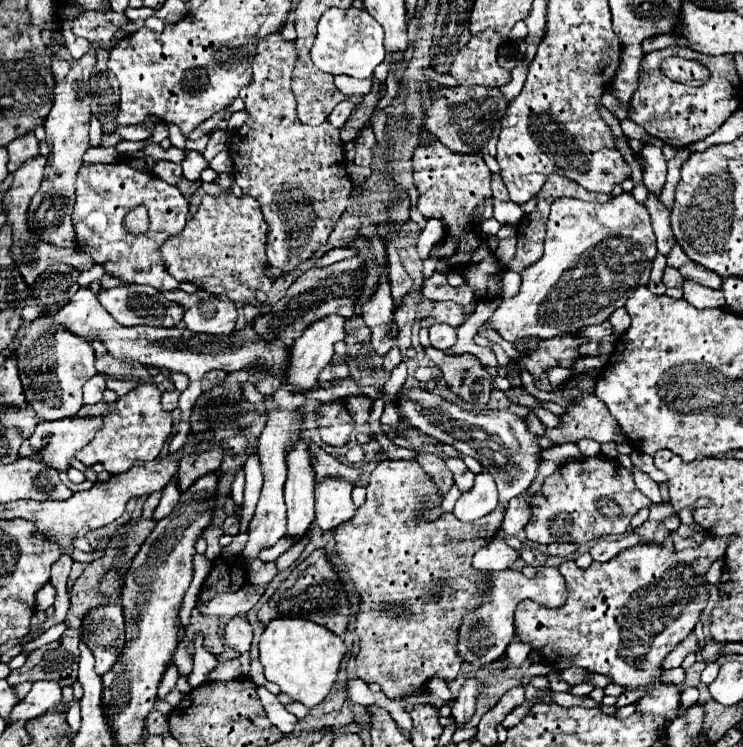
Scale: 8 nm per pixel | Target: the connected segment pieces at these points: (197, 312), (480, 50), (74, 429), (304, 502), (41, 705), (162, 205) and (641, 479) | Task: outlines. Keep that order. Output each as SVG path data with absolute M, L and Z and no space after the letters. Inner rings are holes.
M221 297L213 301L199 301L185 311L183 323L187 329L207 335L229 335L235 329L237 307L233 301Z
M495 29L473 35L467 47L459 49L455 55L449 75L463 87L503 87L511 81L511 73L497 65L497 49L501 43L501 35L495 33Z
M105 415L95 417L69 417L69 419L57 419L57 421L41 421L35 427L35 439L41 443L35 443L37 453L29 459L39 461L47 467L53 467L55 471L63 473L71 467L71 459L75 459L75 453L95 437L99 427L103 425Z
M299 441L299 445L291 449L287 467L289 467L285 481L287 537L291 537L293 541L301 541L315 519L313 493L311 493L311 481L315 479L315 473L309 463L309 451L305 441Z
M35 681L25 699L21 699L9 713L7 723L35 719L61 703L61 687L57 681Z
M121 159L117 163L93 163L93 165L83 165L83 169L79 169L77 179L75 179L75 205L73 205L73 227L77 233L77 247L91 255L91 259L101 265L105 269L105 273L127 281L127 283L145 283L151 285L155 289L179 289L179 281L175 281L167 269L163 269L163 261L159 261L159 245L179 233L179 229L183 229L183 223L189 217L189 205L187 205L187 197L175 187L165 183L163 179L155 177L149 171L141 171L129 165L127 159ZM135 205L145 205L149 211L149 231L141 233L141 235L131 235L125 231L123 227L123 217L127 215L129 209L133 209Z
M635 469L633 479L635 479L635 485L641 489L641 493L643 493L645 497L651 497L651 501L653 501L653 503L661 503L659 487L657 487L657 483L655 483L651 477L647 477L645 473L639 473L639 471Z

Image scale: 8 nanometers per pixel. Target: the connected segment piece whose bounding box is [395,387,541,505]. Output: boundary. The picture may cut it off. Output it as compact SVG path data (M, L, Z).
M417 387L407 389L403 395L399 395L395 405L399 415L403 415L413 429L441 443L449 443L457 447L461 455L469 455L477 459L487 471L491 471L503 505L507 505L511 497L523 493L529 487L531 479L535 477L539 465L537 455L541 447L535 443L535 435L527 431L525 419L497 409L463 411L457 403L447 401L441 395L435 395L433 391L417 389Z

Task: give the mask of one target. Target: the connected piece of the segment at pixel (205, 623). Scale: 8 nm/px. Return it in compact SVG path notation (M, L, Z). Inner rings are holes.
M191 613L191 623L187 627L187 639L191 641L191 637L195 633L203 633L205 637L205 649L219 655L223 651L223 637L221 637L221 621L219 619L209 619L209 617L201 617L199 613Z

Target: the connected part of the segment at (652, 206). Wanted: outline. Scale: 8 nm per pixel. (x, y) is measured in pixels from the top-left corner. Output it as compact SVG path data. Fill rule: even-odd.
M649 191L645 207L651 215L651 225L653 225L653 231L657 237L657 251L661 255L669 255L671 245L675 245L675 237L673 237L671 223L669 223L669 209L663 205L661 197L655 195L653 191Z

